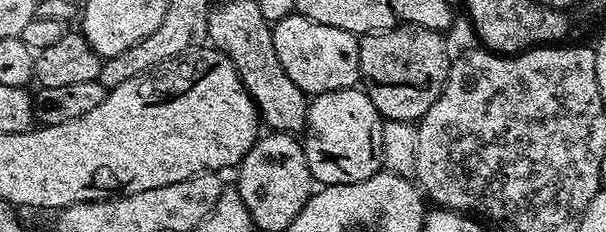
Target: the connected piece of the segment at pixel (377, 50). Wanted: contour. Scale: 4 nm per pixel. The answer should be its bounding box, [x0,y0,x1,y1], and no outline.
[359,24,451,123]

